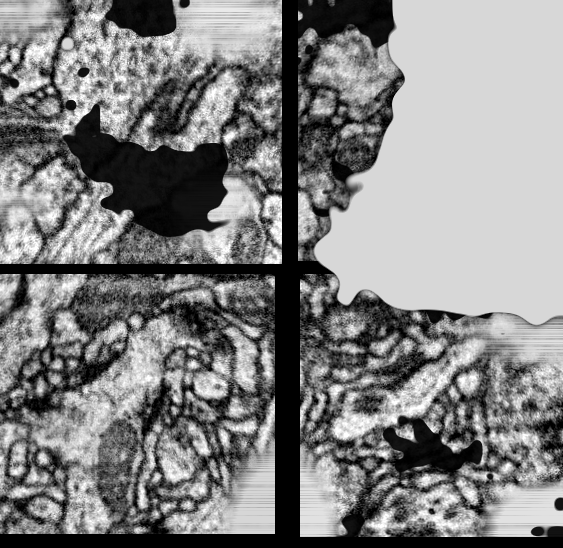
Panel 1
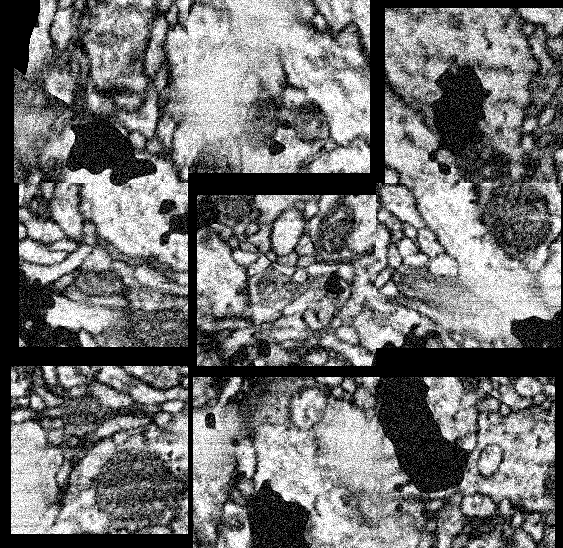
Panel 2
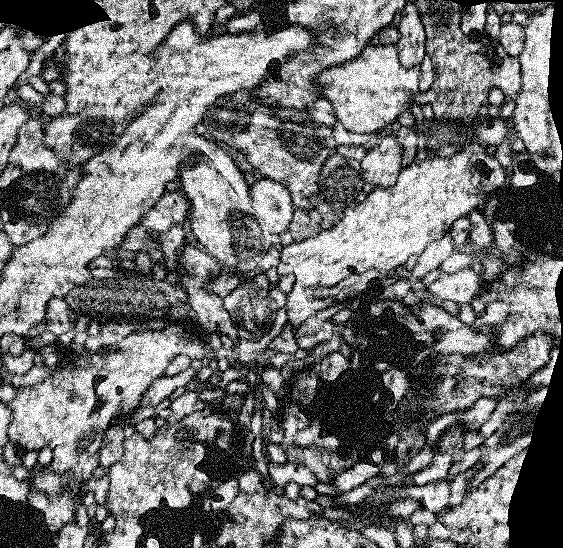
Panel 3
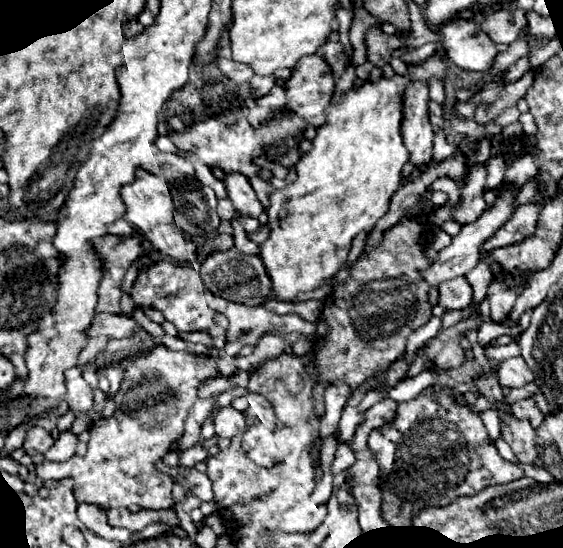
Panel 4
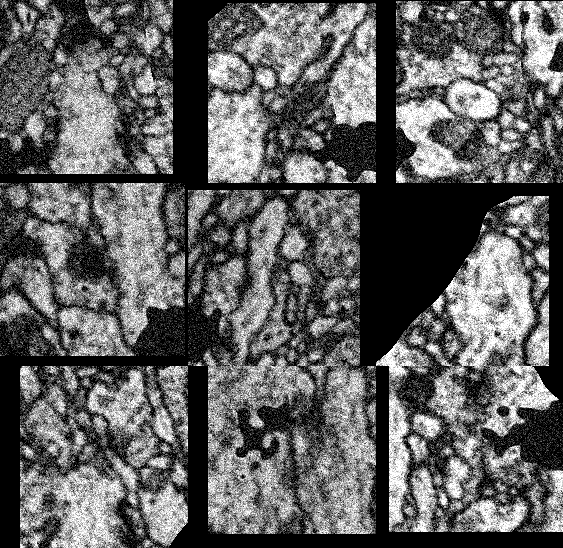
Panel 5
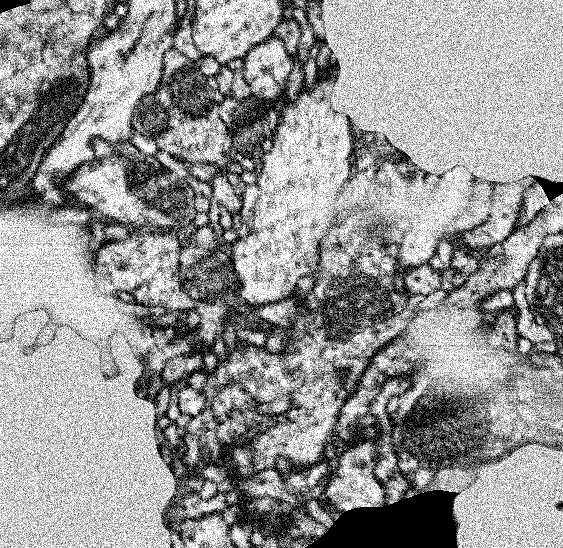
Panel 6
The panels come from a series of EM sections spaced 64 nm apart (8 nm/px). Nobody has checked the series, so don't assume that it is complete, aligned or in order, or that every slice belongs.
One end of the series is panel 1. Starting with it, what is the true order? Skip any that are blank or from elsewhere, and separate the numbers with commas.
1, 5, 3, 2, 4, 6

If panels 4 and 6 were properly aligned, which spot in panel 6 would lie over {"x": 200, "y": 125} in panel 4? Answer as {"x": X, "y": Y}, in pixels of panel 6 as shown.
{"x": 174, "y": 125}

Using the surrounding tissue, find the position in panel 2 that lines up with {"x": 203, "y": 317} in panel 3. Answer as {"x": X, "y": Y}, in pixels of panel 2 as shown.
{"x": 369, "y": 310}

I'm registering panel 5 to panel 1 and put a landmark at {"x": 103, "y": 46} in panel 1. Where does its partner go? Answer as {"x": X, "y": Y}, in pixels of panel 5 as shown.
{"x": 215, "y": 464}

